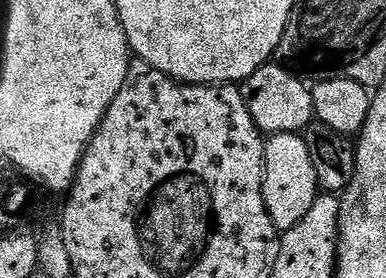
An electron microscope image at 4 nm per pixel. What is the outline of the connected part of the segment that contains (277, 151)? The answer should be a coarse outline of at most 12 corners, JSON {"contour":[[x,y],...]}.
{"contour":[[300,133],[263,149],[263,197],[280,233],[321,189]]}

